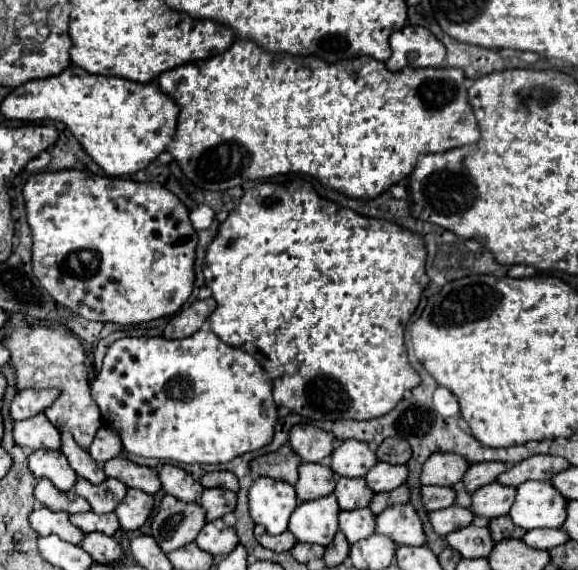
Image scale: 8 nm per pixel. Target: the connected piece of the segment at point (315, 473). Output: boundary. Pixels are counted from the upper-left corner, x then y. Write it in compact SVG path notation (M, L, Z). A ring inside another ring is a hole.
M301 464L295 494L299 502L317 500L329 496L335 490L337 476L325 464Z

